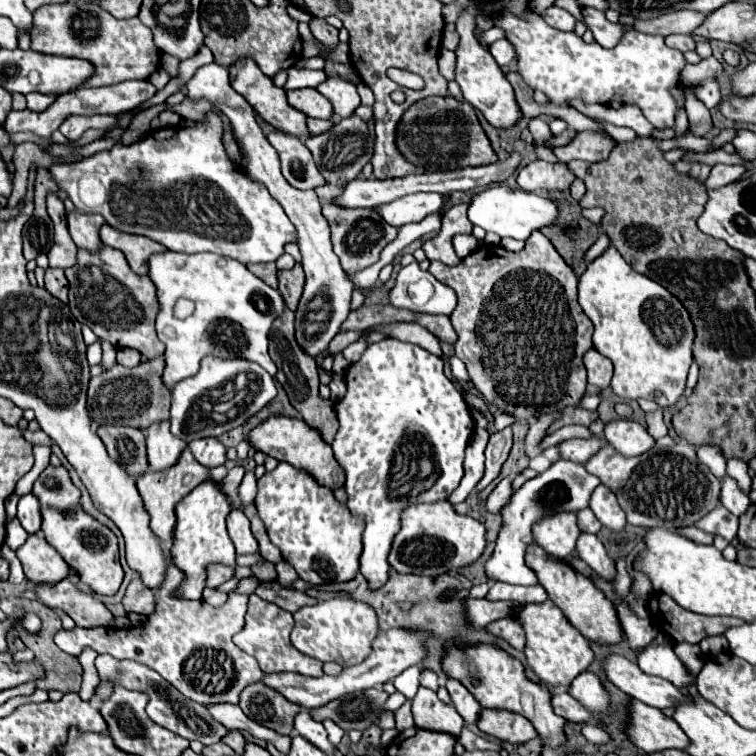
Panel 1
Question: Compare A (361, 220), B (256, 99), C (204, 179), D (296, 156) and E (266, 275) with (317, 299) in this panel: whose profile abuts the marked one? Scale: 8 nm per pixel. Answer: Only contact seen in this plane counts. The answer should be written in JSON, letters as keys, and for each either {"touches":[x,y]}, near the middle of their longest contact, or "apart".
{"A":{"touches":[331,240]},"B":{"touches":[239,93]},"C":{"touches":[273,198]},"D":{"touches":[280,168]},"E":"apart"}

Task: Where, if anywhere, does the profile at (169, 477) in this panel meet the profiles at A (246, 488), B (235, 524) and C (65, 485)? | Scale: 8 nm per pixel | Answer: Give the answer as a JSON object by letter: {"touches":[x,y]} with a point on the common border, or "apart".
{"A":"apart","B":"apart","C":"apart"}

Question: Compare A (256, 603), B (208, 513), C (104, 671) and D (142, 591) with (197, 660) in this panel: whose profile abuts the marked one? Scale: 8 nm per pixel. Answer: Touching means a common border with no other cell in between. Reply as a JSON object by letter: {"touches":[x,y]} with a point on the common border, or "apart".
{"A":{"touches":[241,648]},"B":{"touches":[183,583]},"C":{"touches":[157,672]},"D":{"touches":[154,604]}}

